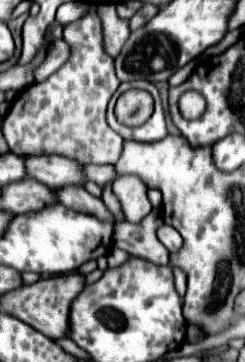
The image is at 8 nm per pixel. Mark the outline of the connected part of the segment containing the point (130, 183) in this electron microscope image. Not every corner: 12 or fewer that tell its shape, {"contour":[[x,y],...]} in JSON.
{"contour":[[136,175],[112,183],[124,219],[140,223],[150,213],[148,187]]}

